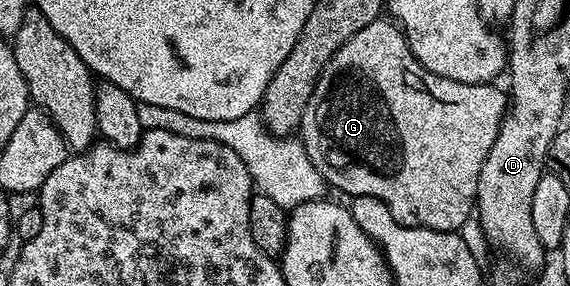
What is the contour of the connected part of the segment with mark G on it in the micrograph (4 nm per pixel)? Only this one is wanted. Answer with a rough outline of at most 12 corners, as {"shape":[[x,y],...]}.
{"shape":[[345,40],[297,131],[395,222],[462,231],[509,98]]}

